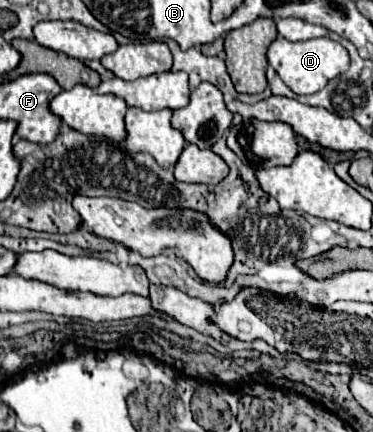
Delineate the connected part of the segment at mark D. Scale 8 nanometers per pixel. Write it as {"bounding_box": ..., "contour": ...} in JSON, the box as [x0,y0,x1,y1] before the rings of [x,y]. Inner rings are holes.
{"bounding_box":[267,37,349,95],"contour":[[[277,37],[267,49],[267,61],[277,71],[277,75],[285,81],[285,85],[297,95],[317,93],[327,85],[329,79],[333,79],[349,69],[347,49],[341,43],[331,41],[329,37],[319,37],[319,39],[299,41],[299,43],[291,43],[283,37]]]}

